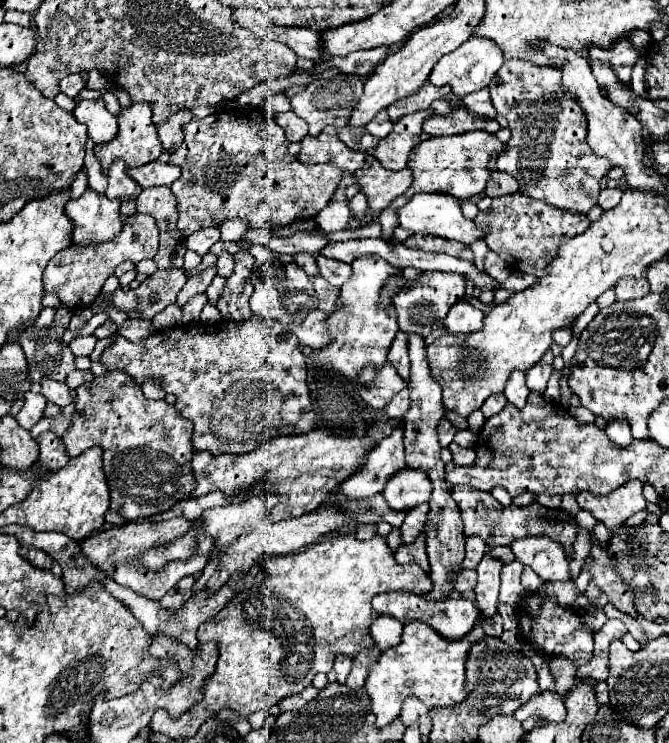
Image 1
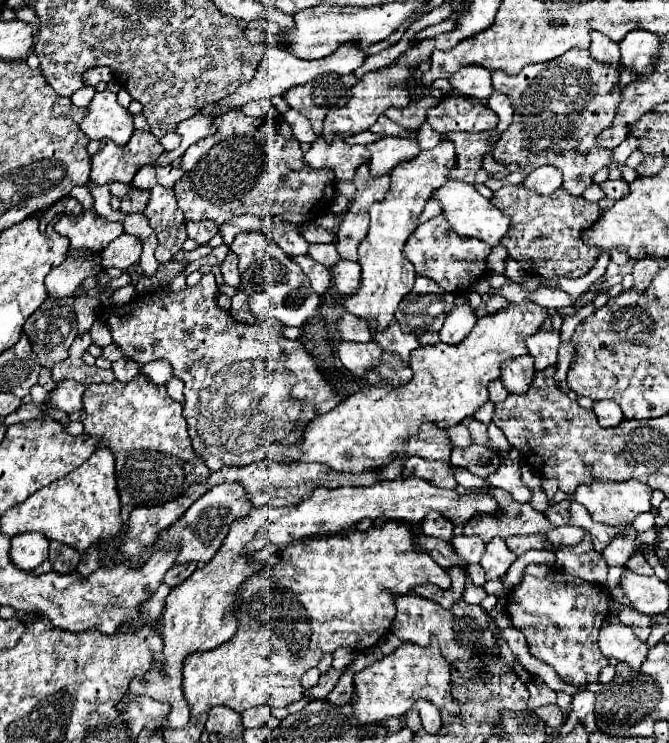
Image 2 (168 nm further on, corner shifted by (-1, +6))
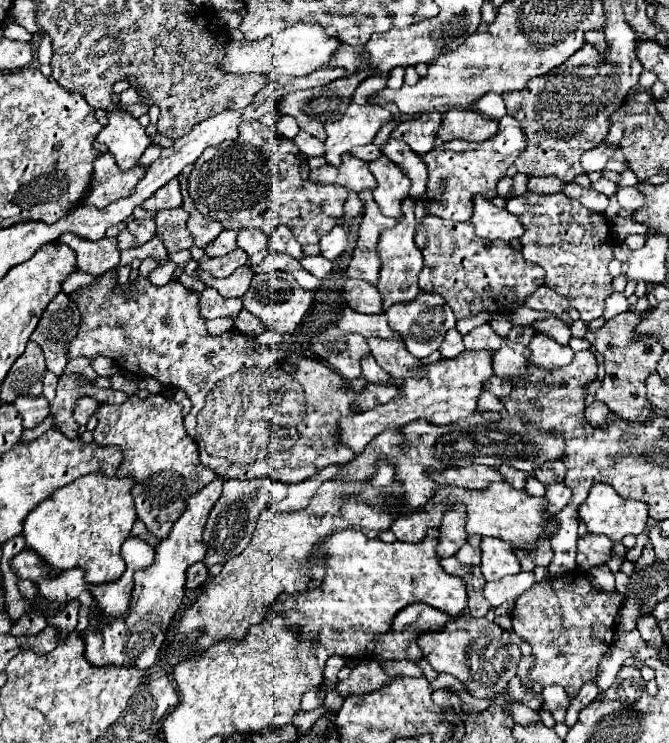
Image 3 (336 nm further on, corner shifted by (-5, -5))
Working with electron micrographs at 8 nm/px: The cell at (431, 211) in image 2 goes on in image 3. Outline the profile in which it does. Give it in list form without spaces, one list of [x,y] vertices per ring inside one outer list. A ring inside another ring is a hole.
[[[506,115],[500,119],[498,133],[481,143],[455,139],[445,142],[440,147],[428,151],[422,159],[428,163],[428,199],[430,213],[442,219],[452,221],[470,221],[472,215],[472,199],[474,195],[484,195],[486,199],[498,197],[496,185],[506,175],[508,167],[516,161],[516,157],[524,151],[526,137],[520,123]]]

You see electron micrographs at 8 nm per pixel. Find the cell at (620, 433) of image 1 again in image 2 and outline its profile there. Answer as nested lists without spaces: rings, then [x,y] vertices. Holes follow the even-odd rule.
[[[610,400],[594,402],[594,414],[598,416],[598,422],[600,422],[604,428],[618,426],[618,424],[624,420],[620,406],[614,404],[614,402],[610,402]]]

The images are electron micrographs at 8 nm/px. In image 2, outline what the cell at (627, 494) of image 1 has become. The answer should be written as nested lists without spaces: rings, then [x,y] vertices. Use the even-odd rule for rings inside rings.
[[[626,480],[626,482],[592,482],[582,484],[574,492],[574,500],[582,504],[594,522],[604,522],[610,526],[622,526],[626,522],[632,522],[640,512],[650,512],[652,488],[638,482],[638,480]]]

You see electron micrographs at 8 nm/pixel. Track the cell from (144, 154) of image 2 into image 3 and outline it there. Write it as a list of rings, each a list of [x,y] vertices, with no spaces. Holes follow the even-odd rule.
[[[104,153],[94,161],[94,187],[90,187],[90,195],[86,195],[82,203],[102,209],[116,199],[130,197],[144,173],[146,169],[140,165],[136,165],[128,173],[120,171],[114,157],[110,153]]]

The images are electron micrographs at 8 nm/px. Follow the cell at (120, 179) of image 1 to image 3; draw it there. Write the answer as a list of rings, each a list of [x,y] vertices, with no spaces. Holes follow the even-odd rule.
[[[134,219],[128,223],[128,231],[134,235],[134,245],[132,247],[140,247],[144,243],[148,243],[150,239],[154,239],[156,235],[156,225],[154,219]]]

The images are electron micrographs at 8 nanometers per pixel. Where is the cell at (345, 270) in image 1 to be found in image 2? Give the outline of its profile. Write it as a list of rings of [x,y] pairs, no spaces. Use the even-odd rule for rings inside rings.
[[[340,260],[338,264],[334,264],[330,268],[330,272],[332,272],[332,280],[334,280],[340,296],[352,294],[360,284],[360,264],[358,262]]]

